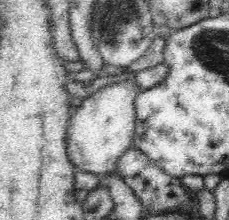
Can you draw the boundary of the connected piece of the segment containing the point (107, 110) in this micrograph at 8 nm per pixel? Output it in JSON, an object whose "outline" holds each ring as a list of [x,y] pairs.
{"outline":[[[119,83],[106,85],[95,91],[70,115],[65,135],[65,151],[76,170],[110,178],[115,161],[132,146],[135,129],[135,106],[133,99],[141,90],[135,85],[125,87]]]}

